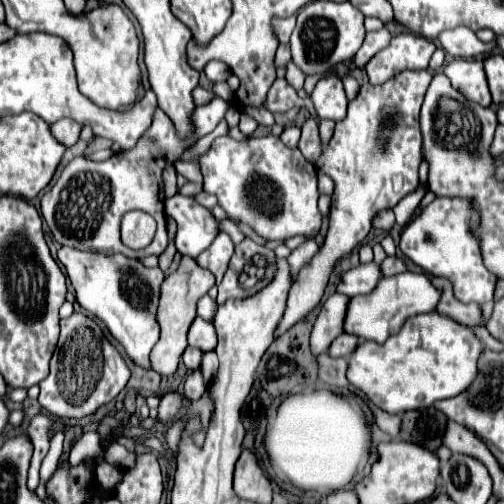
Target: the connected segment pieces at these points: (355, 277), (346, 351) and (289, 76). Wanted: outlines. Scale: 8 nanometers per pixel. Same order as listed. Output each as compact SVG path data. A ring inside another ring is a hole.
M370 262L370 264L360 264L348 272L342 274L340 284L336 286L336 292L344 296L356 296L356 294L368 294L372 292L372 286L378 284L380 280L380 266Z
M340 334L328 348L328 356L332 358L340 358L340 356L350 356L352 348L356 348L358 340L356 336L348 336L348 334Z
M290 62L288 70L286 70L286 80L290 86L294 86L294 90L300 90L304 86L304 74Z

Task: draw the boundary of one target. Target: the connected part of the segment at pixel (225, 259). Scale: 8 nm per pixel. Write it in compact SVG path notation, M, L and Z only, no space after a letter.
M220 232L214 238L214 242L200 256L196 256L194 260L196 260L198 266L208 268L216 276L216 282L220 282L224 272L226 272L226 266L228 266L230 258L232 258L232 252L234 252L234 244L232 244L230 236Z

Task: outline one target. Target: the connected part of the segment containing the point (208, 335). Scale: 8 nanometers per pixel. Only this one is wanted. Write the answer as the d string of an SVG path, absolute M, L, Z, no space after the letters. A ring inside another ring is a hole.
M196 318L188 330L188 346L200 348L202 352L216 348L216 330L212 322Z

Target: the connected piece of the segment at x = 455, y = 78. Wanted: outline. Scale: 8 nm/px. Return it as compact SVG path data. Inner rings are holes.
M454 58L444 66L444 74L448 76L452 88L456 88L464 98L482 106L492 104L482 60Z

